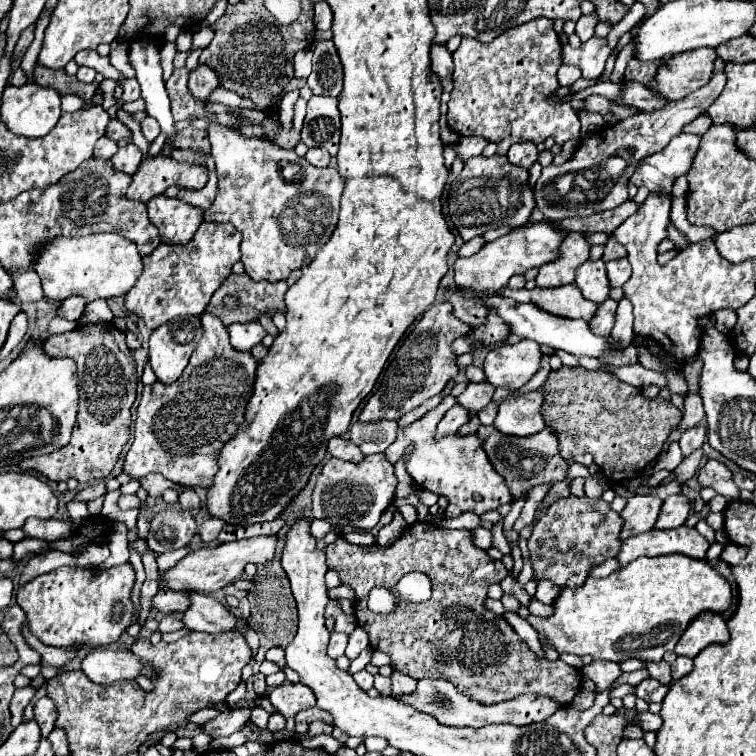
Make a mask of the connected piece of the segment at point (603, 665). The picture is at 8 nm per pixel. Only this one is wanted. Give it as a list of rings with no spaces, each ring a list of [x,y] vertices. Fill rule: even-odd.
[[[592,660],[592,664],[584,666],[584,676],[592,678],[596,684],[596,692],[608,690],[614,680],[620,676],[620,666],[616,662],[604,662],[604,660]]]

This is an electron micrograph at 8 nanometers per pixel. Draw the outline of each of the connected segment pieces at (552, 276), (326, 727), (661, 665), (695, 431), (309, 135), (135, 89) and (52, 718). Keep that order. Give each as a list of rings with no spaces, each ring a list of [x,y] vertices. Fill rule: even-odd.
[[[568,234],[560,244],[558,258],[540,266],[536,286],[562,286],[574,282],[574,272],[590,256],[590,244],[584,234]]]
[[[316,720],[316,722],[312,722],[310,726],[308,726],[308,732],[306,732],[308,736],[320,736],[320,734],[332,734],[332,726],[330,724],[326,724],[326,722],[322,722],[322,720]]]
[[[660,660],[660,662],[646,662],[646,668],[650,672],[652,678],[660,680],[662,684],[670,684],[672,678],[670,678],[670,664],[666,660]]]
[[[698,424],[698,426],[690,428],[690,430],[686,430],[686,432],[682,434],[682,438],[678,440],[678,444],[680,444],[680,448],[682,448],[682,454],[688,456],[688,454],[692,454],[696,448],[700,448],[700,446],[704,444],[704,440],[706,440],[706,428],[704,428],[702,424]]]
[[[312,96],[306,104],[302,142],[308,148],[322,146],[330,152],[330,156],[336,156],[338,140],[340,140],[338,100],[328,96]]]
[[[135,78],[123,79],[120,81],[124,93],[121,97],[121,103],[132,102],[141,97],[141,90],[138,81]]]
[[[48,696],[40,698],[34,704],[34,720],[40,726],[40,734],[42,738],[46,738],[52,730],[54,730],[54,722],[56,722],[56,706],[52,704],[52,700],[48,700]]]

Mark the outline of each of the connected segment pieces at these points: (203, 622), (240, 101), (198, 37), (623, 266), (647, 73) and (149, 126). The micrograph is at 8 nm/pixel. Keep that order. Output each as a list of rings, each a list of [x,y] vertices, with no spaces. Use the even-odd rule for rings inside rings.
[[[206,594],[190,596],[192,604],[188,612],[184,612],[184,624],[188,630],[220,634],[220,632],[240,632],[238,616],[232,614],[222,602]]]
[[[216,88],[216,90],[210,94],[210,102],[220,102],[220,104],[226,104],[226,106],[230,106],[230,108],[256,110],[256,104],[250,102],[250,98],[236,96],[234,92],[228,92],[228,90],[224,90],[224,88]]]
[[[206,24],[198,34],[194,34],[194,40],[192,40],[192,48],[188,50],[188,52],[192,52],[192,50],[198,50],[198,48],[204,48],[204,46],[208,46],[210,44],[210,40],[212,40],[212,28]]]
[[[626,258],[606,262],[606,270],[608,270],[608,280],[610,280],[610,286],[612,286],[612,288],[622,286],[622,284],[630,278],[630,274],[632,274],[630,262],[628,262]]]
[[[630,60],[624,80],[632,80],[632,82],[640,82],[640,84],[648,84],[648,80],[652,80],[652,76],[656,74],[656,68],[662,64],[662,60],[658,60],[656,64],[640,64],[640,60]]]
[[[146,116],[146,118],[140,122],[140,126],[142,126],[142,134],[144,134],[144,138],[146,138],[148,142],[152,142],[152,140],[160,134],[158,122],[156,122],[154,118],[150,118],[150,116]]]

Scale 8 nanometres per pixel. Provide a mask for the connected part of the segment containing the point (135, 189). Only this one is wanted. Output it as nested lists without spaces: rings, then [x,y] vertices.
[[[170,156],[146,158],[138,172],[132,176],[132,184],[126,192],[128,200],[148,202],[154,196],[164,194],[170,186],[180,186],[186,190],[200,190],[208,182],[206,164],[176,162]]]

